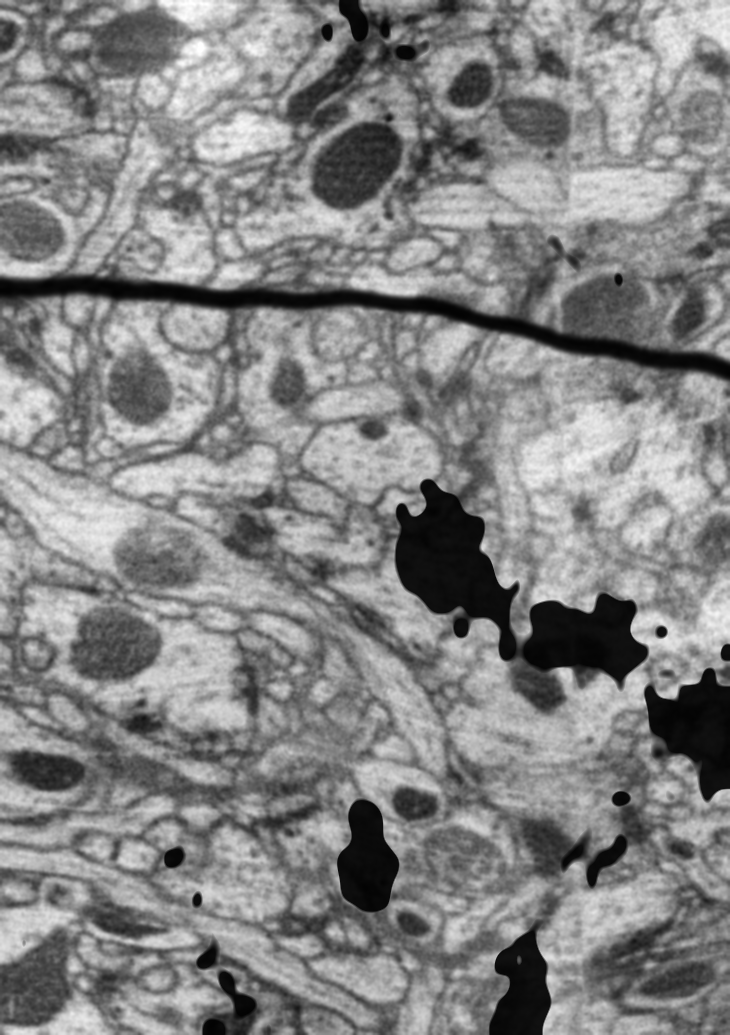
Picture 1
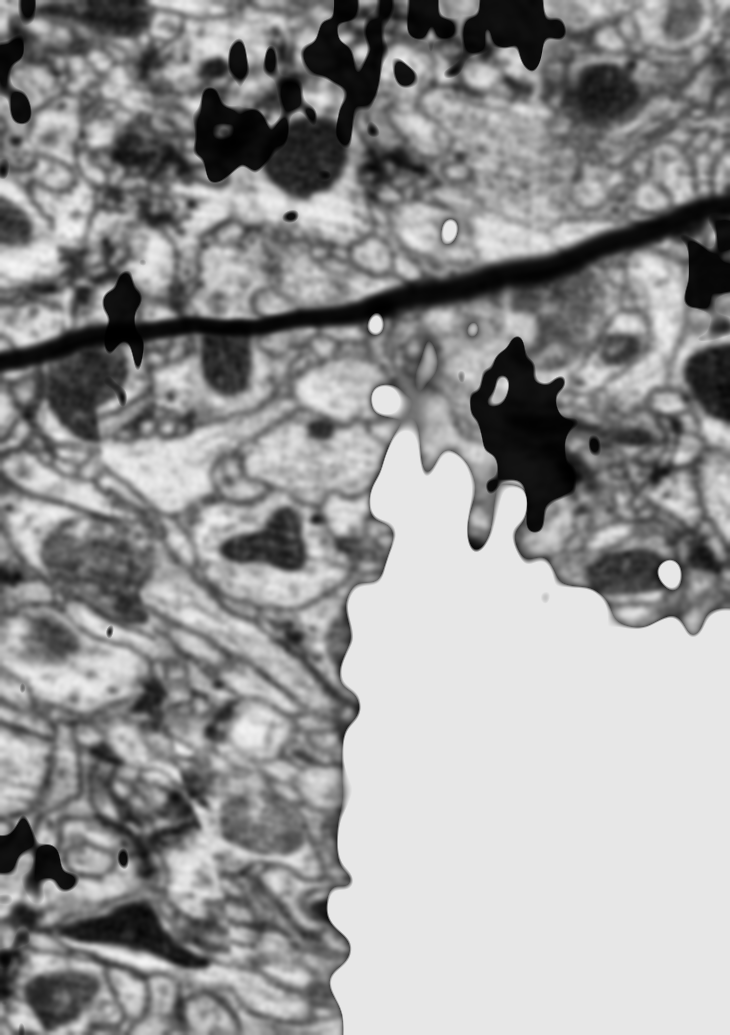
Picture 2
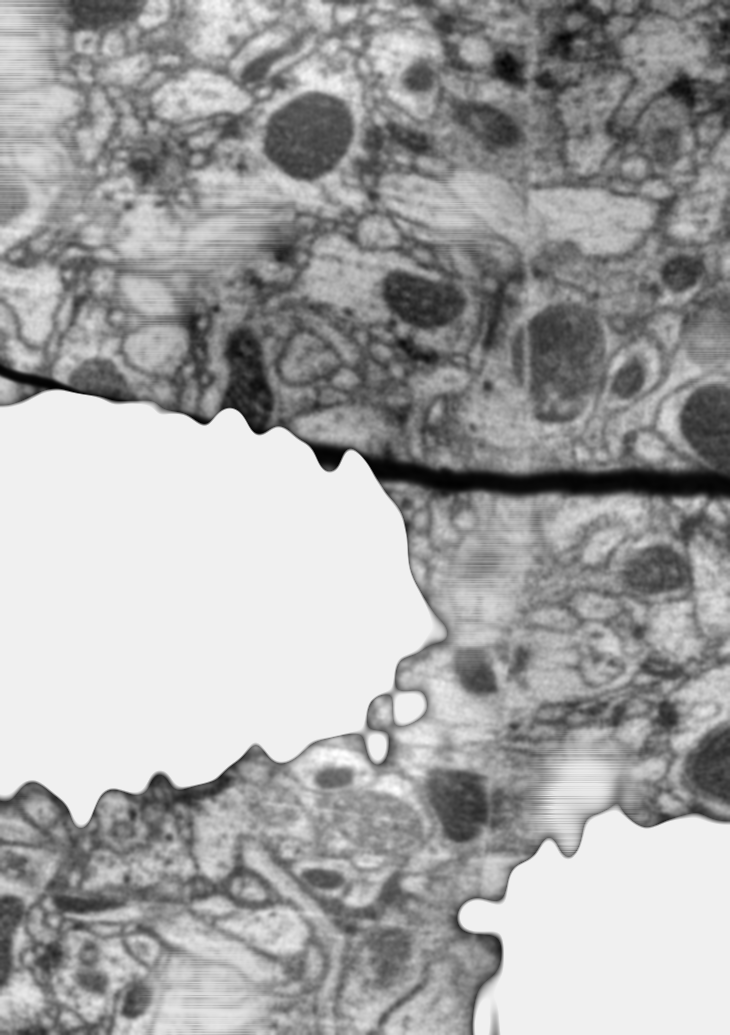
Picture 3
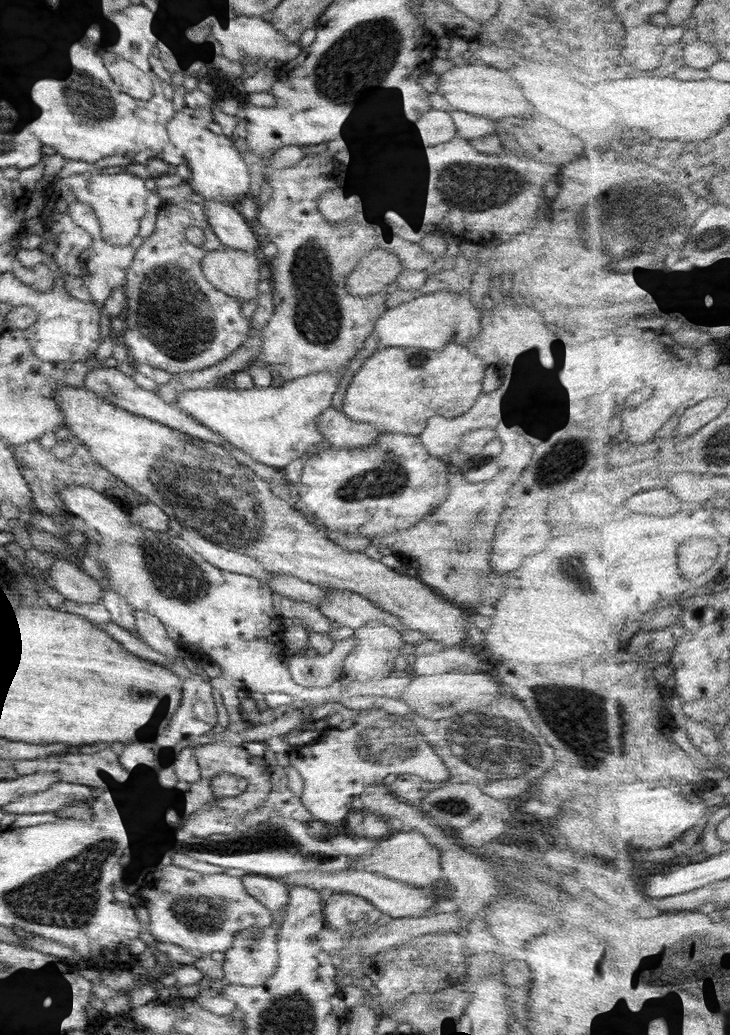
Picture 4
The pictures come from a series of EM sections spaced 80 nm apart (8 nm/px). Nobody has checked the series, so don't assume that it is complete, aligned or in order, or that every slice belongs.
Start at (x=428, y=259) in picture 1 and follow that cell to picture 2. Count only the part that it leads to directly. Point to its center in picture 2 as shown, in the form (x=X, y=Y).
(x=373, y=256)

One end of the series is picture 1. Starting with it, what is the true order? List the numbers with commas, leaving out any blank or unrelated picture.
1, 3, 4, 2

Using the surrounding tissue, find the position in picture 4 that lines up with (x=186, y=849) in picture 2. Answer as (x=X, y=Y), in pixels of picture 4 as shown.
(x=314, y=758)

